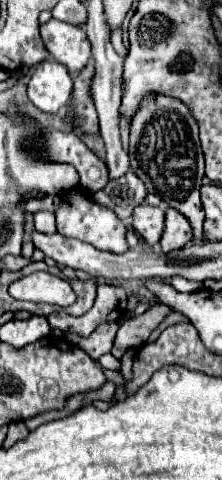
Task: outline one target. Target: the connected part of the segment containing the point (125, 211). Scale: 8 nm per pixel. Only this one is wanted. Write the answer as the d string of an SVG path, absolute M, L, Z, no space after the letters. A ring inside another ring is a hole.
M131 170L125 176L121 176L121 180L107 182L107 186L101 192L93 194L93 200L105 204L119 216L119 220L123 220L127 228L126 238L130 248L140 244L140 237L136 234L131 219L133 208L143 204L145 196L147 196L145 184Z

